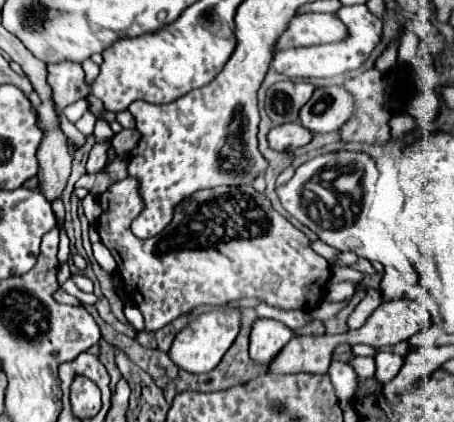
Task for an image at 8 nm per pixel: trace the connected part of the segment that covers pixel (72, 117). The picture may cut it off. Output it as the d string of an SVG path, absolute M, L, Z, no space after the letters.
M80 100L80 102L74 102L74 104L66 106L66 108L64 108L64 114L66 114L66 118L68 118L70 122L78 122L86 110L88 110L86 100Z

